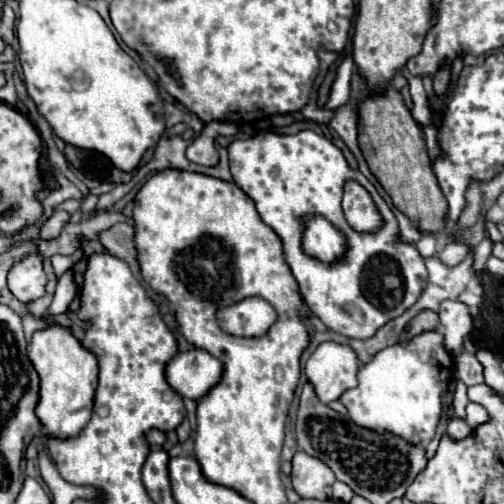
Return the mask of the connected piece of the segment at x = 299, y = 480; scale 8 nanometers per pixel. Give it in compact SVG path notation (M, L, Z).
M298 451L292 459L292 487L302 499L330 499L334 471L318 457Z

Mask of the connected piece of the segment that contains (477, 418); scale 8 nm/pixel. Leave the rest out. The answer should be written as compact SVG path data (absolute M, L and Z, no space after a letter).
M468 403L468 425L470 425L472 429L478 427L482 421L486 421L486 417L488 417L488 413L484 411L482 405L478 405L478 403Z

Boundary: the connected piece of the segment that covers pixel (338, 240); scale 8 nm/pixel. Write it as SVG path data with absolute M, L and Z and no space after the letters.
M316 215L312 219L306 219L302 247L308 255L318 257L324 263L332 263L344 253L346 241L338 229L334 229L324 217Z

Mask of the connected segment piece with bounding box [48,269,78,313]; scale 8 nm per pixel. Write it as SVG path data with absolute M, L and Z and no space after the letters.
M68 269L58 279L56 295L54 295L52 305L48 307L48 313L64 313L64 311L68 311L68 305L74 301L76 295L78 295L78 285L74 281L74 269Z

